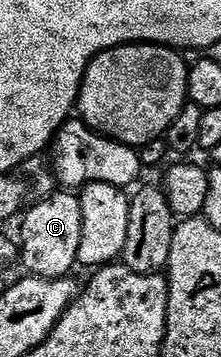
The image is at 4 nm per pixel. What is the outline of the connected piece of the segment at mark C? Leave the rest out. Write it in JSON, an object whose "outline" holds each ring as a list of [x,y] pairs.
{"outline":[[[59,191],[22,214],[23,226],[17,236],[17,253],[23,257],[26,272],[33,277],[63,279],[71,268],[79,265],[77,251],[81,251],[81,203],[78,196],[71,191]]]}

